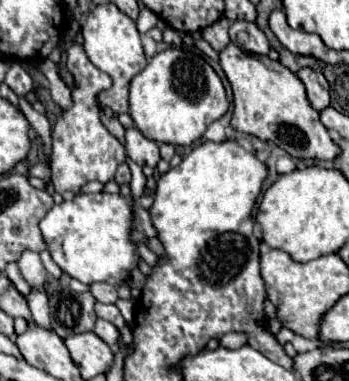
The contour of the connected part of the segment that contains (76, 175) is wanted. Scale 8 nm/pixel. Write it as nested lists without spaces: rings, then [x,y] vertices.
[[[73,44],[67,50],[67,70],[73,74],[75,86],[71,88],[73,106],[63,110],[51,132],[53,152],[51,152],[51,174],[53,184],[59,194],[63,192],[81,192],[89,180],[109,182],[115,176],[117,166],[125,160],[123,144],[101,124],[101,110],[97,94],[111,86],[111,78],[95,68],[87,58],[85,50],[79,44]]]

